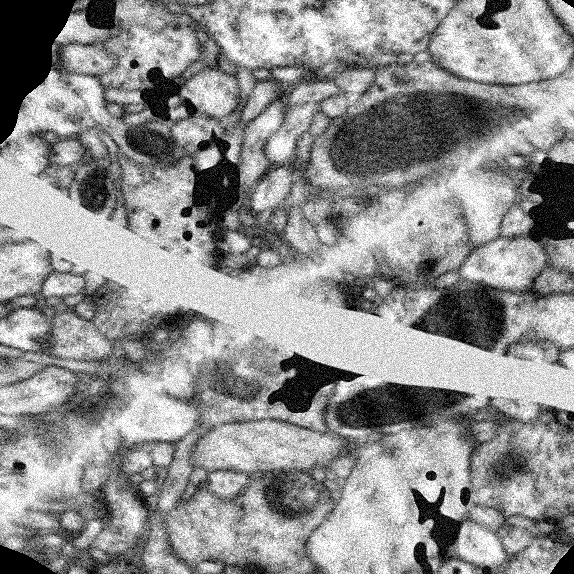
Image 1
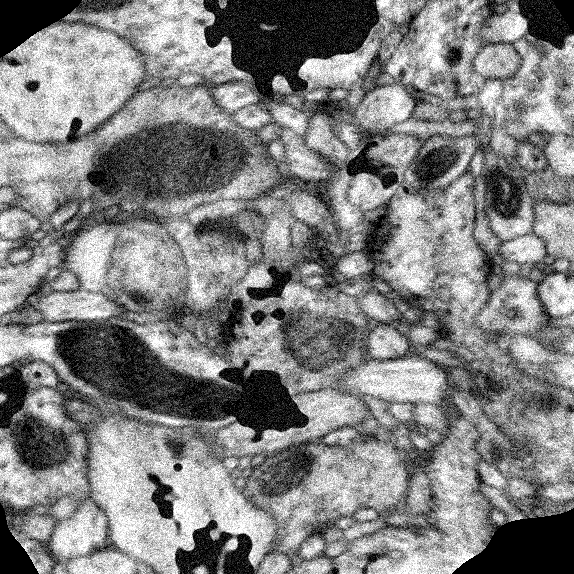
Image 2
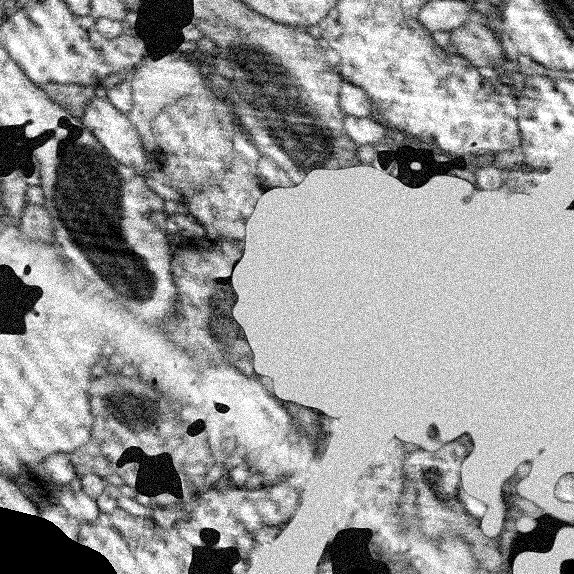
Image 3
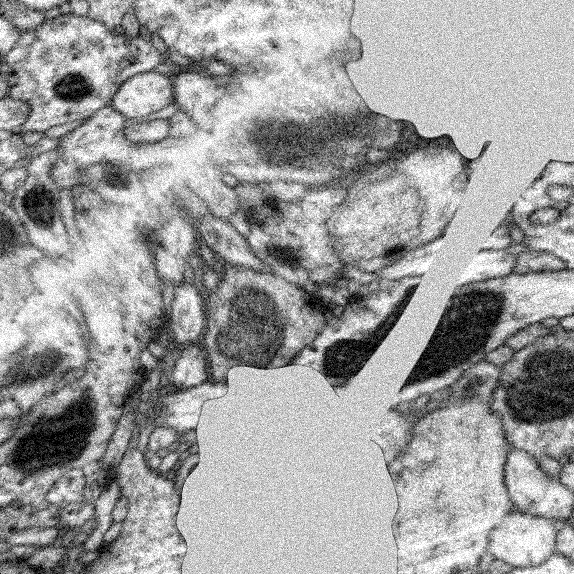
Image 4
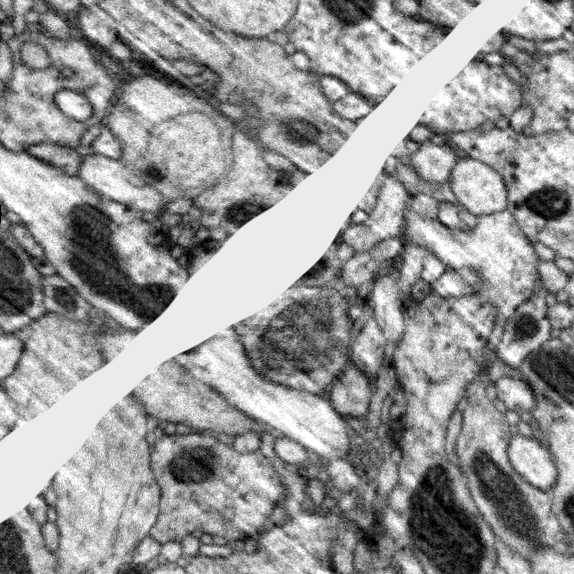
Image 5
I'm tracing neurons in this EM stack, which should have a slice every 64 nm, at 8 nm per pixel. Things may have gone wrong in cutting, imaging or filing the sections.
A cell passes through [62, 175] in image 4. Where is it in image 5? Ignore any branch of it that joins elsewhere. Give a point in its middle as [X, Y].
[497, 248]

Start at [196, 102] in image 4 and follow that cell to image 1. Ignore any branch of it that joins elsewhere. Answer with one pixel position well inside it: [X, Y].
[253, 163]

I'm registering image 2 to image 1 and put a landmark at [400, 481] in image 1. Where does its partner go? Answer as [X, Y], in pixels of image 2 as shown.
[167, 477]

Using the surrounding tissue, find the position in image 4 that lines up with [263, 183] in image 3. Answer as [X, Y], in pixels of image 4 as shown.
[292, 211]

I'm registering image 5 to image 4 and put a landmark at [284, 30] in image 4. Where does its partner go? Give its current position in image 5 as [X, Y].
[347, 55]

